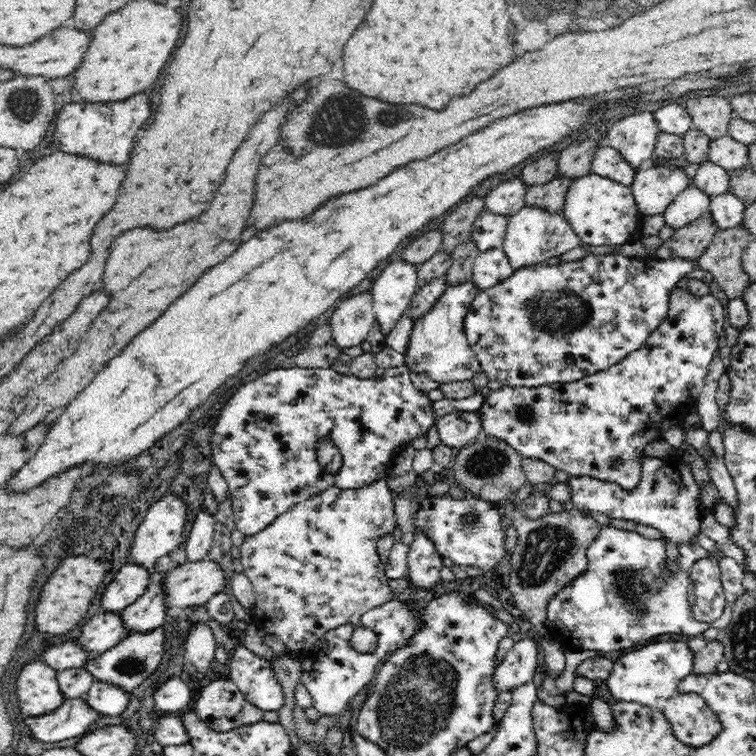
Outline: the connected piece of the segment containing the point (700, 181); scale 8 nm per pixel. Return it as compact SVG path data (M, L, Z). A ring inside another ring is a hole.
M706 160L691 169L694 186L701 189L710 197L725 194L729 191L729 171Z

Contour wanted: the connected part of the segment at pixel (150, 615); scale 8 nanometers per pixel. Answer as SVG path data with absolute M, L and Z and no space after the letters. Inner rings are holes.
M154 571L146 592L119 613L122 617L123 630L129 634L148 634L155 628L170 624L162 591L164 576L166 573Z

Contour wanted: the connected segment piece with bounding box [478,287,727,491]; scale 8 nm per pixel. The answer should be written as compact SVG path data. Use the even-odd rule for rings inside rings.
M680 287L674 288L666 317L647 338L646 345L627 354L622 362L582 380L539 385L538 388L503 385L491 391L478 410L481 434L508 443L523 458L543 460L555 469L564 470L570 477L593 477L632 491L641 482L642 475L642 467L634 456L638 456L650 440L661 439L666 429L681 425L685 415L694 411L708 368L722 344L726 320L726 310L713 294L698 296ZM614 456L624 456L625 462L620 467L610 467Z

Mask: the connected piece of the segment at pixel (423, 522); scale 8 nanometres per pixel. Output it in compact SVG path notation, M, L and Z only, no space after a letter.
M447 493L441 497L427 495L418 507L413 513L415 532L423 532L436 545L437 553L443 558L450 558L454 565L478 567L488 574L506 556L505 517L500 505L471 495L466 499L454 499Z

